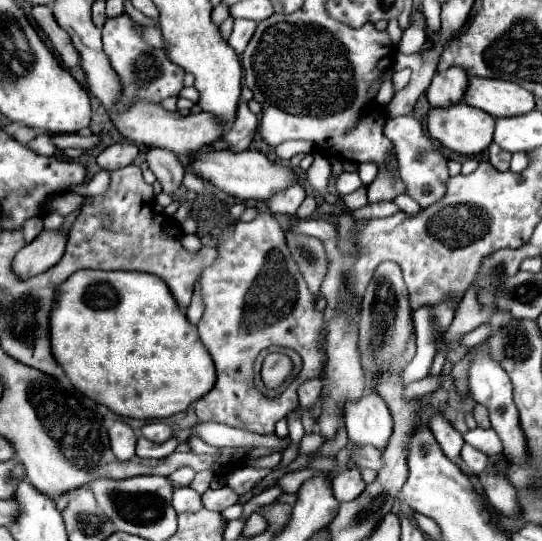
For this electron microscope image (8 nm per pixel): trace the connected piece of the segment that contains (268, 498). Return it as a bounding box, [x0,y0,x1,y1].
[241,484,283,520]

